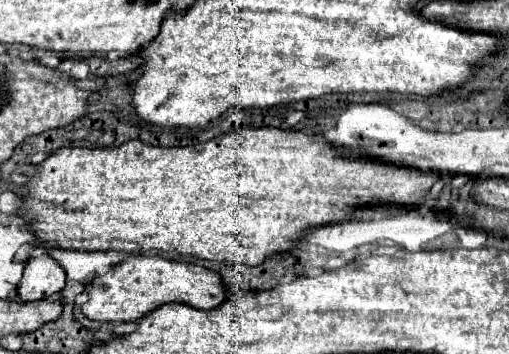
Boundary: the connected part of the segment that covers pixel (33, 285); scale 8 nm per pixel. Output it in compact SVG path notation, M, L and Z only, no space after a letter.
M43 254L27 262L17 294L19 302L35 302L59 294L63 288L65 288L63 268L49 254Z

